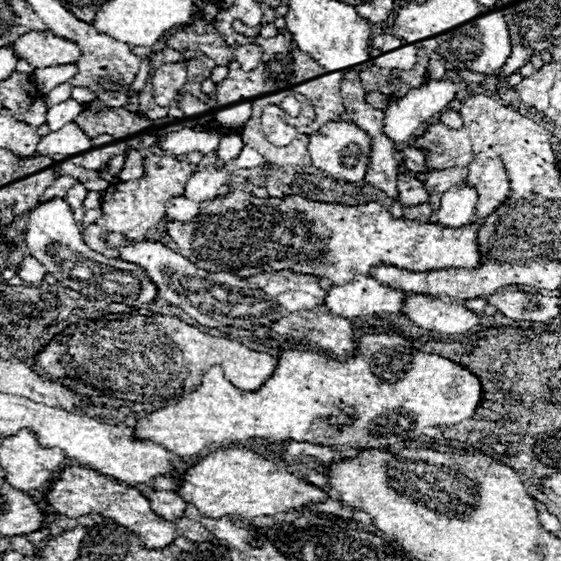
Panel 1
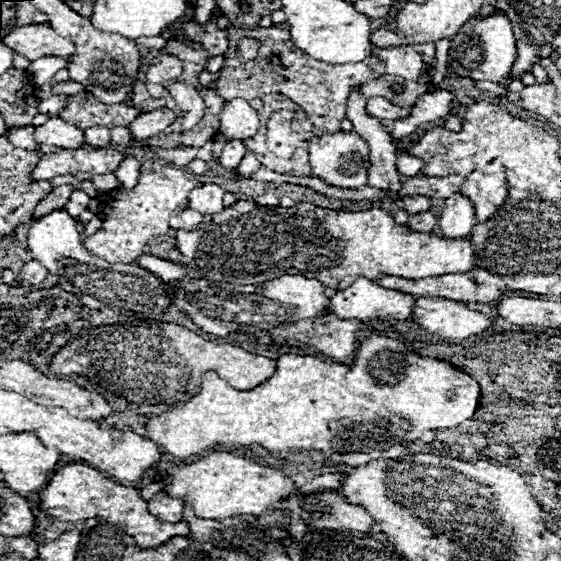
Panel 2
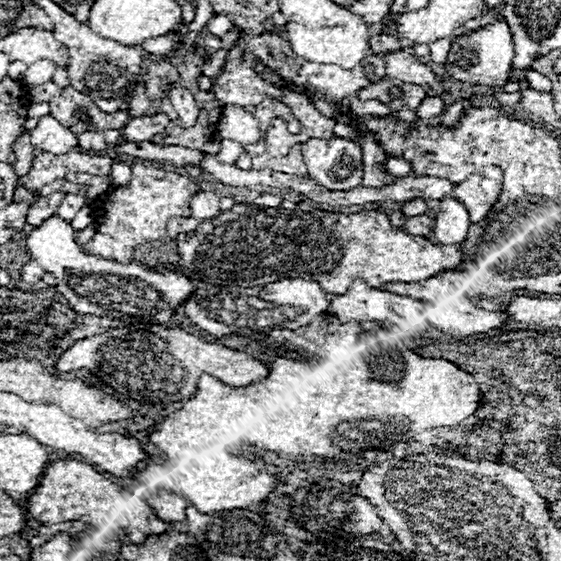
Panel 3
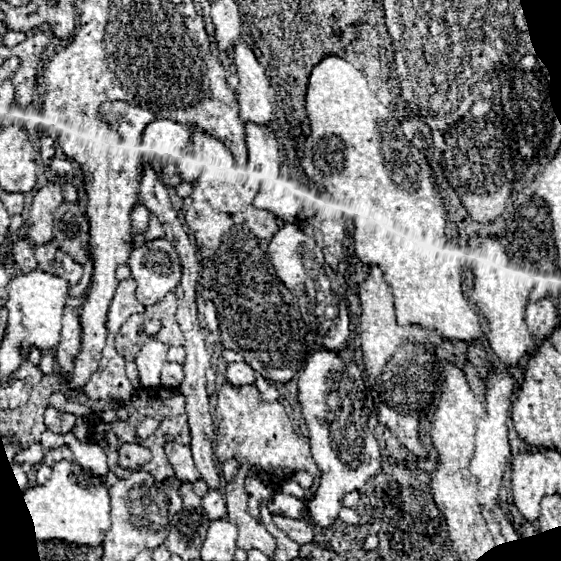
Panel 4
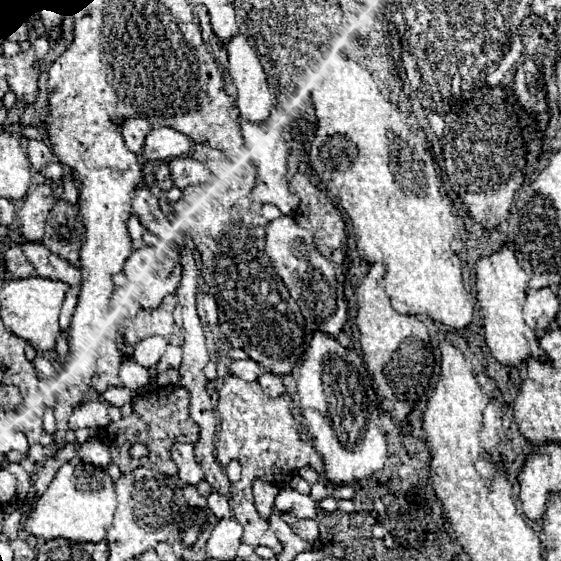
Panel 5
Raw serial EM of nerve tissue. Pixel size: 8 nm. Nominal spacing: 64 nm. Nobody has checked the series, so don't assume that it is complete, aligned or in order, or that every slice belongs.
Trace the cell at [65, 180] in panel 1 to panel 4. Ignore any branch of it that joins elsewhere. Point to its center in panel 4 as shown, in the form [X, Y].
[301, 531]

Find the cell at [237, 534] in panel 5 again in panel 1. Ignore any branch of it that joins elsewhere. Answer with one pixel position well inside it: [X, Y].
[70, 141]

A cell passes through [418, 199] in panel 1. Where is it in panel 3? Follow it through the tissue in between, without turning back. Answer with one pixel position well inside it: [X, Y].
[415, 208]

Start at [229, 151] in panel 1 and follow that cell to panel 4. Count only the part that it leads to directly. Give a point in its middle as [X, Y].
[171, 376]

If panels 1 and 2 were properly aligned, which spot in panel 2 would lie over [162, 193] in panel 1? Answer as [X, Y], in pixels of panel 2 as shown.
[166, 202]

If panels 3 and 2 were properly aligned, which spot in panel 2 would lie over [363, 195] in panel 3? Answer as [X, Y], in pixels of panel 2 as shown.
[366, 192]

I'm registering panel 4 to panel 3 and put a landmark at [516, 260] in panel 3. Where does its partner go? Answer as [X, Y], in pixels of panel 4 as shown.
[185, 63]

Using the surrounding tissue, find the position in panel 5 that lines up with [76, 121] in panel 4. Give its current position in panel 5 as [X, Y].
[75, 128]

